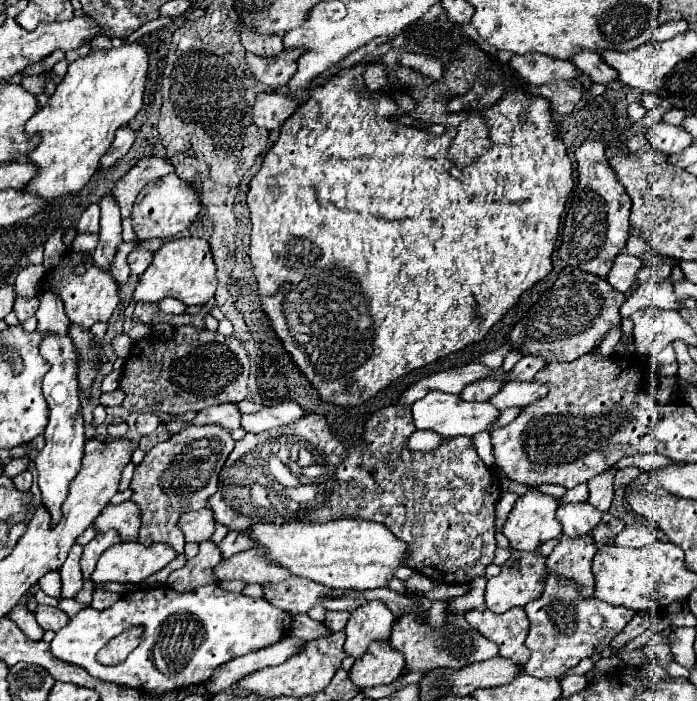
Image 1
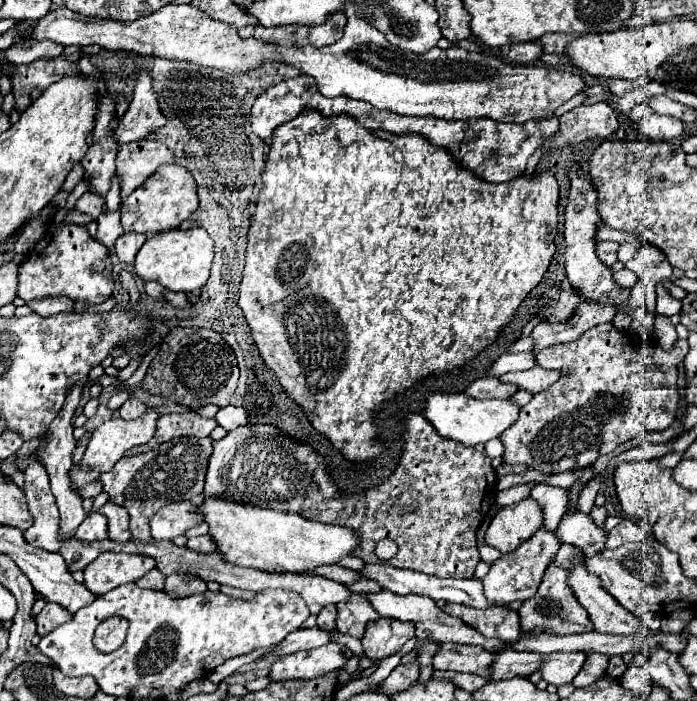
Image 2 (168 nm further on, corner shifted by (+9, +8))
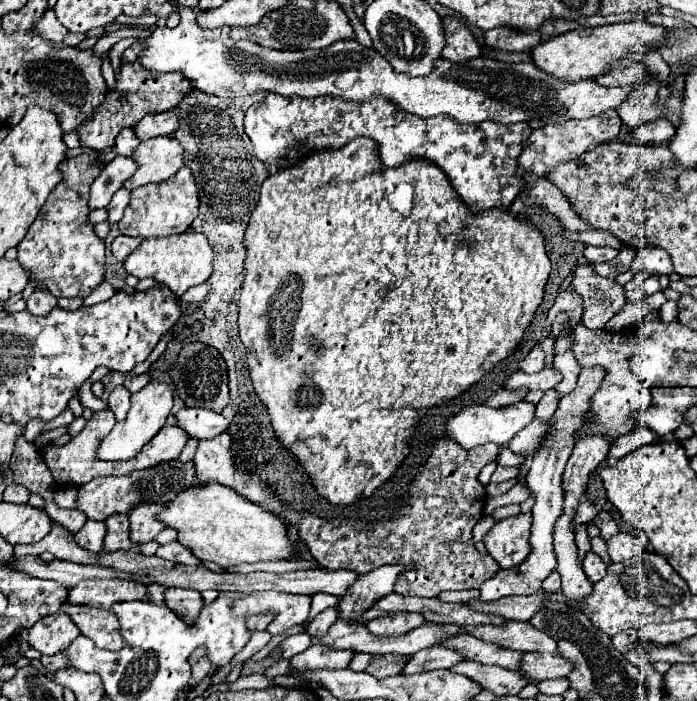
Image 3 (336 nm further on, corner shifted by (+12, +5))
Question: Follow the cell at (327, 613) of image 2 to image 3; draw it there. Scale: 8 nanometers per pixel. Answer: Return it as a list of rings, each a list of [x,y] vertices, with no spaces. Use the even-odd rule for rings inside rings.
[[[326,608],[324,612],[320,612],[308,626],[308,634],[310,636],[324,636],[328,632],[328,628],[336,622],[336,608]]]

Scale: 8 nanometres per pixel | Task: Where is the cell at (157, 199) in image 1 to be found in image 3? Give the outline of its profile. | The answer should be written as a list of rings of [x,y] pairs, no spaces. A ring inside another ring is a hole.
[[[184,166],[174,174],[174,178],[132,190],[130,204],[126,206],[124,218],[118,222],[118,228],[126,236],[160,238],[186,232],[196,216],[198,216],[198,186],[194,182],[190,168]]]

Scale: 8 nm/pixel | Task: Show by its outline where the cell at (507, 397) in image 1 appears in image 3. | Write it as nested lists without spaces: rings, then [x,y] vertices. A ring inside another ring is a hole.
[[[544,368],[536,374],[522,374],[522,372],[514,372],[506,378],[504,386],[506,388],[526,388],[526,390],[550,390],[560,382],[560,372],[554,368]]]

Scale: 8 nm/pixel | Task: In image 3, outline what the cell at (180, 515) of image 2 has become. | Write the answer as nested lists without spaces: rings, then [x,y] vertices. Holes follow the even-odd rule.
[[[140,504],[128,512],[132,542],[150,542],[164,530],[164,522],[156,522],[160,510],[164,504]]]

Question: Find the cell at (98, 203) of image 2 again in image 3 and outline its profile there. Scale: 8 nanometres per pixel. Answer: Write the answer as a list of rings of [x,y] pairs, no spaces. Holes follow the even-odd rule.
[[[116,156],[94,180],[90,186],[90,198],[88,198],[88,208],[106,208],[112,194],[122,188],[122,182],[136,170],[136,162],[126,156]]]

